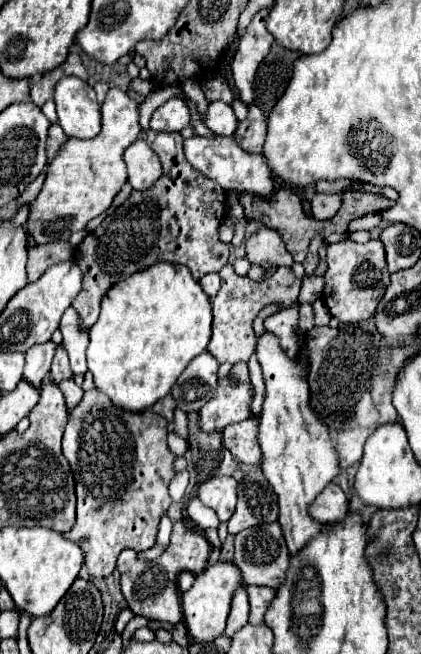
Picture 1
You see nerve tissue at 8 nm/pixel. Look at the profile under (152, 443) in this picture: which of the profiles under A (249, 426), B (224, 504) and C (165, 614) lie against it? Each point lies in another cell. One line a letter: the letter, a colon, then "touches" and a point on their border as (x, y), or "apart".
A: apart
B: apart
C: touches (122, 551)

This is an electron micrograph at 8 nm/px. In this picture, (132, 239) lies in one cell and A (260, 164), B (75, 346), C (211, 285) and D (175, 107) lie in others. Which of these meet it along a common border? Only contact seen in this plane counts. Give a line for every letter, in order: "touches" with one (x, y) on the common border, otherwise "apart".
A: touches (200, 171)
B: touches (79, 317)
C: touches (207, 273)
D: touches (164, 131)

